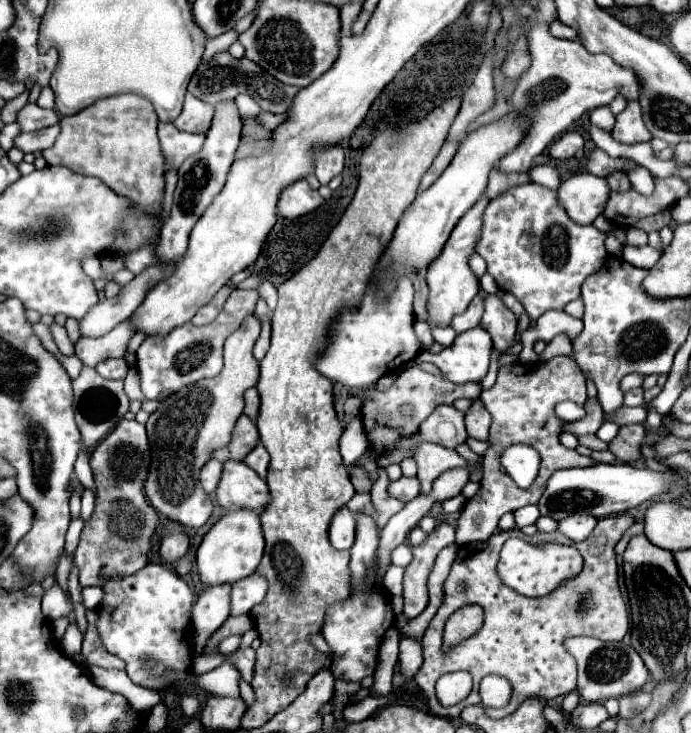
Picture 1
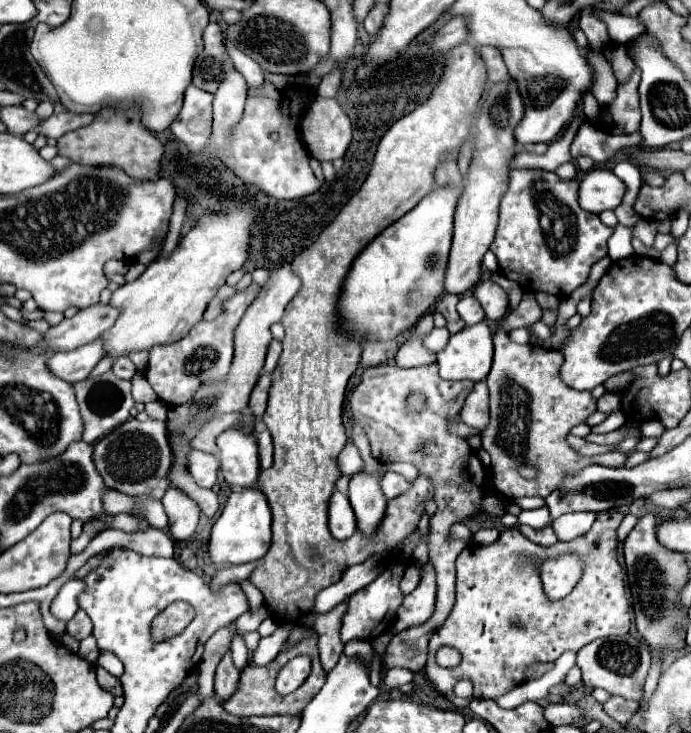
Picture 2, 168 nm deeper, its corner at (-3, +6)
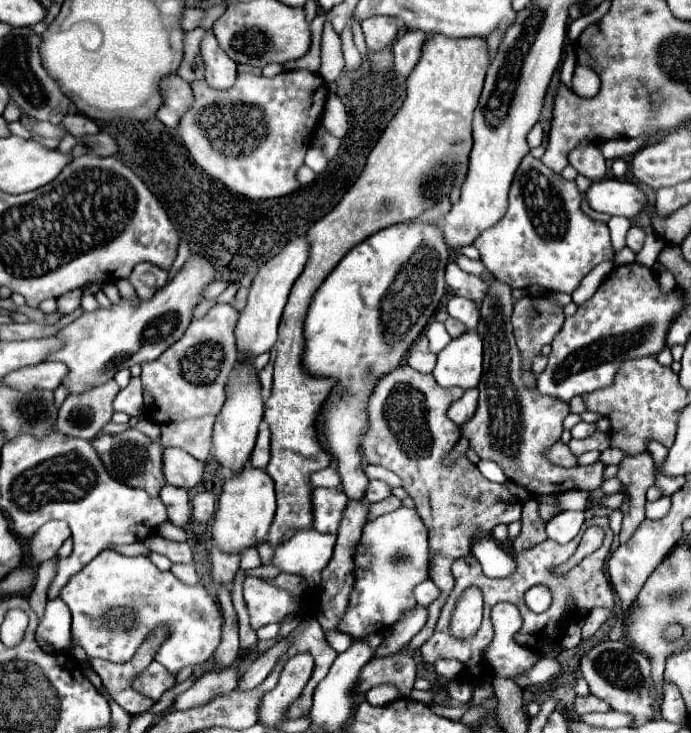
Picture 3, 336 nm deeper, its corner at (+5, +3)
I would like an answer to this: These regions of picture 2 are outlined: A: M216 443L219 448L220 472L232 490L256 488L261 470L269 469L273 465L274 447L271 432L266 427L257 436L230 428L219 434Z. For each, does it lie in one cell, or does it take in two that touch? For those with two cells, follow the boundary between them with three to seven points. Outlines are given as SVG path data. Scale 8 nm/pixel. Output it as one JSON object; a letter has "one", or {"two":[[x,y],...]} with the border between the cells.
{"A":{"two":[[256,436],[258,463],[261,469]]}}

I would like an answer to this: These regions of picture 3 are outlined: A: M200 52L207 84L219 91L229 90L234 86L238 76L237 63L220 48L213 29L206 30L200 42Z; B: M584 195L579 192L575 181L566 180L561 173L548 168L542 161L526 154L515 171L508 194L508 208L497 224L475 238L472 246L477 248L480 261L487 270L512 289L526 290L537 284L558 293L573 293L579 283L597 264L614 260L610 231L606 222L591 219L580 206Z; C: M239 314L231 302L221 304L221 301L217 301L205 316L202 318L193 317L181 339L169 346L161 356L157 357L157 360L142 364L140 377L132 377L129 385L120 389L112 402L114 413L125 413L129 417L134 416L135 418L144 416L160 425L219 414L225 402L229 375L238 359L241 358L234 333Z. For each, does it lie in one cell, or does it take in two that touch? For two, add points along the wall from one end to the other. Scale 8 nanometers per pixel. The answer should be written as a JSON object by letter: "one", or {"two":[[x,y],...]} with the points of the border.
{"A":"one","B":"one","C":{"two":[[140,377],[142,396],[143,415]]}}

